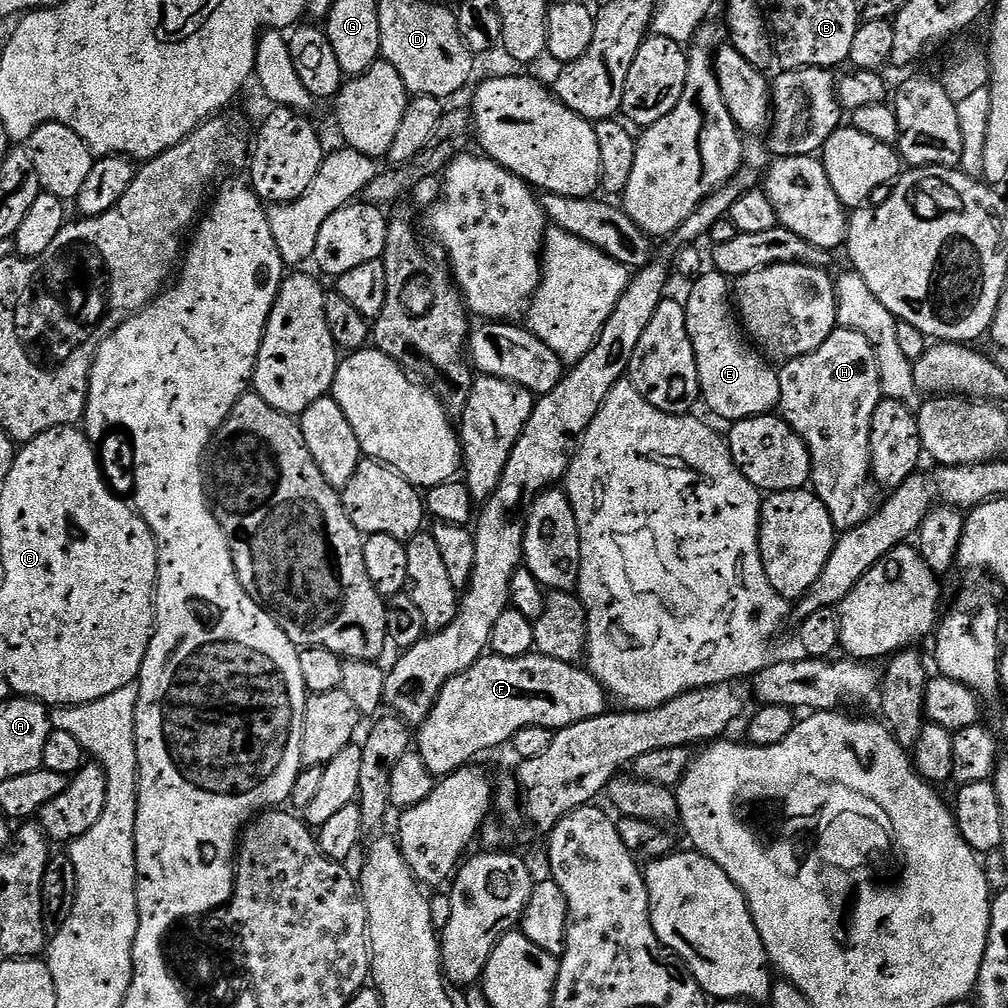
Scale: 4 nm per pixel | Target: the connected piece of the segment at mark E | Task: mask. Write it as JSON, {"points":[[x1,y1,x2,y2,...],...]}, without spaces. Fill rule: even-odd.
{"points":[[708,270,691,284,684,313,694,346,703,403,708,403,709,410,727,422,769,415,780,403,780,377,777,369,772,369,773,365,746,339,734,311,729,277]]}

